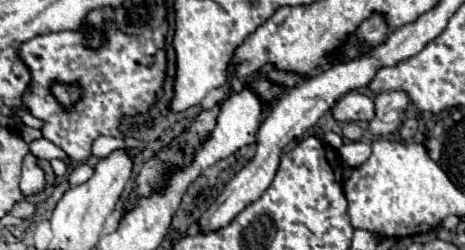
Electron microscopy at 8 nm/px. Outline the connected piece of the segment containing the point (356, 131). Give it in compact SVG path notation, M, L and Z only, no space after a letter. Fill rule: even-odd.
M345 123L343 125L343 137L349 141L359 141L363 135L363 129L357 123Z

